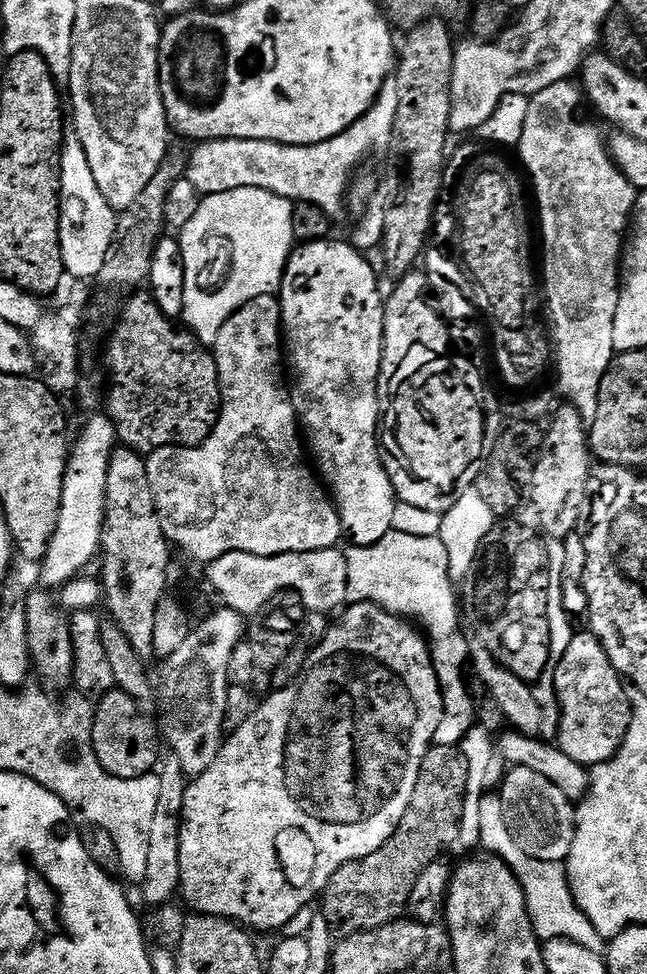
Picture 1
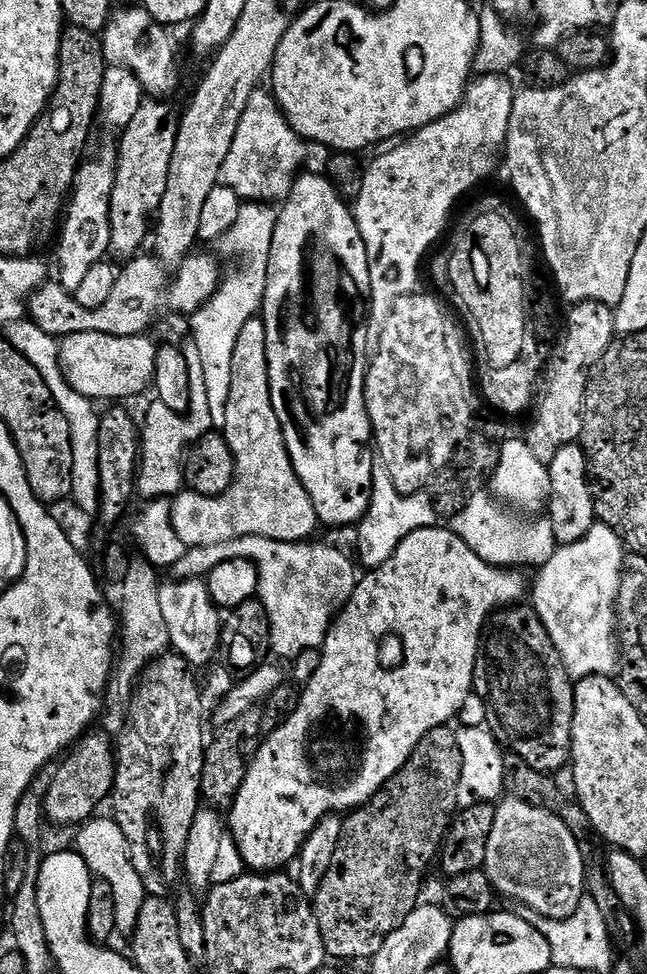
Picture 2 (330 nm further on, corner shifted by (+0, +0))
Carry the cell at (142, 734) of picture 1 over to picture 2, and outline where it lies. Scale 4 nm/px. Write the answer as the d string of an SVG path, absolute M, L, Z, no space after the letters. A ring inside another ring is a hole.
M103 730L85 732L71 748L67 749L66 755L55 768L56 773L48 784L48 792L43 793L43 815L52 826L80 826L95 817L98 812L96 807L103 800L105 803L112 795L116 772L113 737Z

